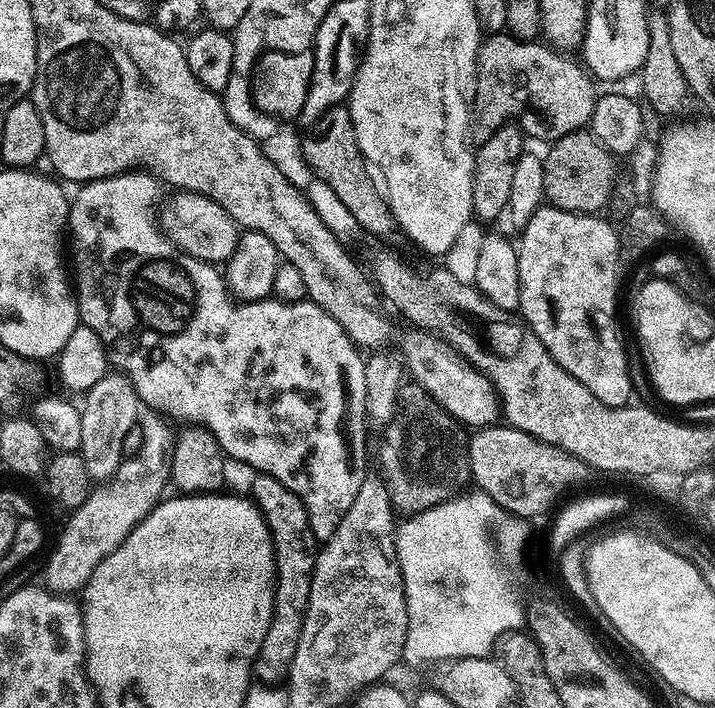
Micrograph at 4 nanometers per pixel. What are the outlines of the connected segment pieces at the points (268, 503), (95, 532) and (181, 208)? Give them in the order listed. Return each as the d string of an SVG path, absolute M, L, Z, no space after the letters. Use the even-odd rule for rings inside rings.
M263 474L253 475L250 499L264 516L266 526L272 535L274 553L274 595L272 597L272 617L266 630L259 654L256 655L254 672L265 685L276 686L287 677L294 662L294 650L298 650L298 638L302 634L304 611L310 598L312 566L318 541L312 535L312 527L306 514L306 506L278 478Z
M152 410L139 417L138 426L144 435L140 449L129 455L109 480L97 483L81 505L71 509L69 516L72 517L65 522L52 553L51 548L47 553L43 583L49 592L79 593L92 577L93 570L156 509L165 495L164 487L169 487L172 479L177 433L163 415Z
M176 190L168 201L163 201L164 209L159 209L158 223L160 231L168 237L170 243L176 248L181 248L186 254L190 254L199 260L206 260L209 264L223 265L234 252L238 225L235 220L218 206L209 196L203 196L197 192Z

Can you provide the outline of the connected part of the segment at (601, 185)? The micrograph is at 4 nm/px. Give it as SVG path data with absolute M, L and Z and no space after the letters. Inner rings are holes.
M588 130L571 132L553 140L549 148L552 149L542 156L545 201L567 212L599 213L612 192L612 178L616 174L612 153L607 152Z

